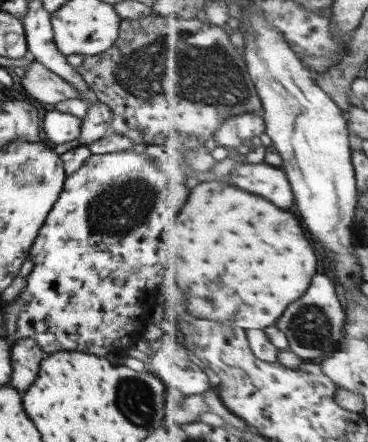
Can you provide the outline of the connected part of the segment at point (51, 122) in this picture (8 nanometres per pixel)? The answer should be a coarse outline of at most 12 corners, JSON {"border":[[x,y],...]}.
{"border":[[55,109],[41,124],[47,143],[77,139],[80,118]]}

